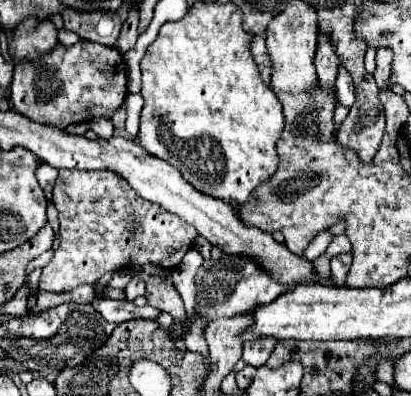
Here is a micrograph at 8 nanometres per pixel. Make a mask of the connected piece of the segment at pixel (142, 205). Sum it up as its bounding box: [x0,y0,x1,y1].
[40,172,198,292]

